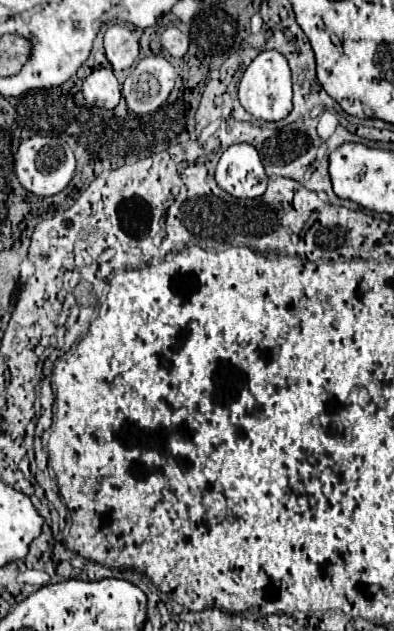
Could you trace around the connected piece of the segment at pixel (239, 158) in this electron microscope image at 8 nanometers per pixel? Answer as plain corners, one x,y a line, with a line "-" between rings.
231,145
219,159
215,181
233,197
257,199
267,189
267,175
253,145

